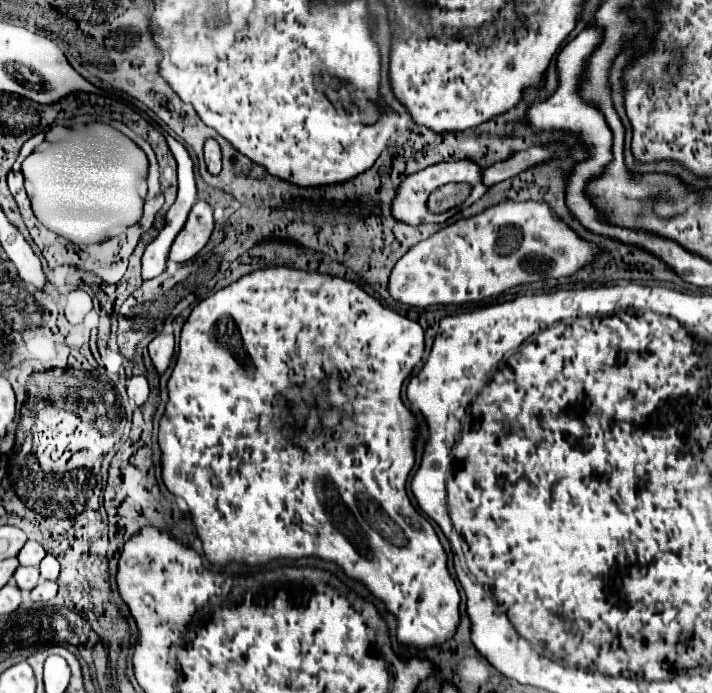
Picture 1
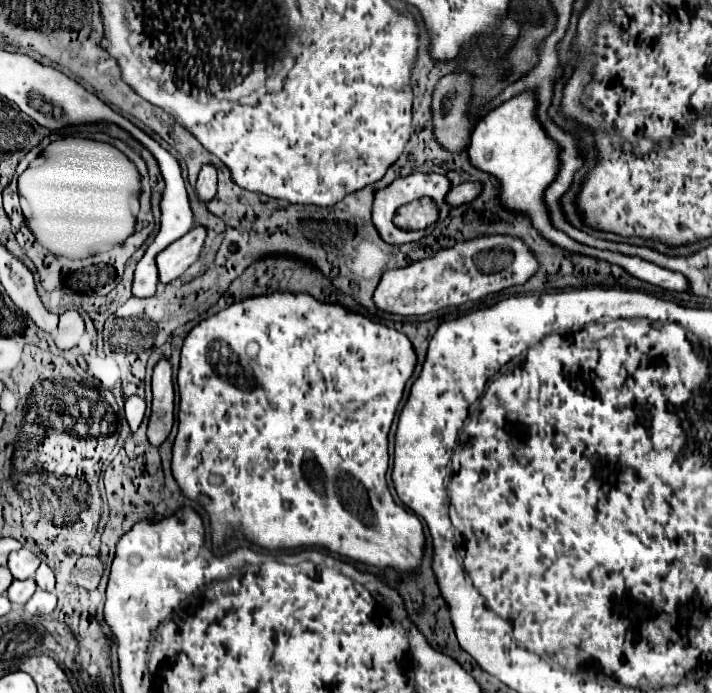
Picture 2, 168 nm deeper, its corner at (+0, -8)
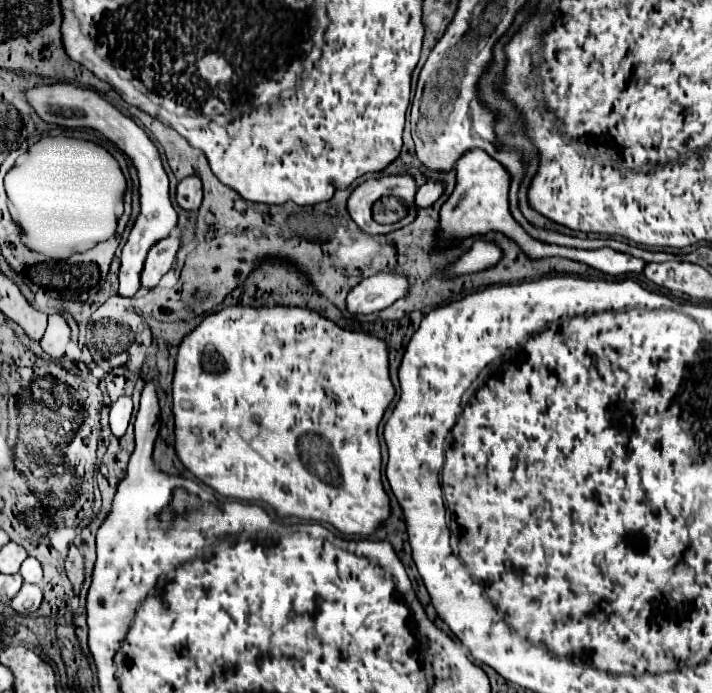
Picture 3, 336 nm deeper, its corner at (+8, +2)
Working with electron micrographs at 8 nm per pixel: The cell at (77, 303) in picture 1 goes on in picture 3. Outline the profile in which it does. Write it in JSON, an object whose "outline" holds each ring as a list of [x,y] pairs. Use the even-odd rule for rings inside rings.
{"outline":[[[50,313],[48,315],[48,329],[40,341],[42,349],[50,357],[62,357],[68,341],[70,341],[70,327],[68,327],[66,319],[60,313]]]}

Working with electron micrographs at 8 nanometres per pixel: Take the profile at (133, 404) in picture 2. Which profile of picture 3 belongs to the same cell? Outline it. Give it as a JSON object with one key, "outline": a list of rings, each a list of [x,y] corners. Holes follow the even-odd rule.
{"outline":[[[122,395],[112,407],[110,407],[110,427],[116,437],[122,437],[126,433],[126,427],[132,417],[132,397]]]}

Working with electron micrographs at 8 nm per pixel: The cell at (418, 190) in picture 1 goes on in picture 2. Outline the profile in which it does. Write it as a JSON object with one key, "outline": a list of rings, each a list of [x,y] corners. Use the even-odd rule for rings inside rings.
{"outline":[[[412,173],[408,177],[400,177],[400,179],[394,179],[388,187],[380,189],[374,197],[374,205],[372,205],[372,223],[378,231],[378,235],[382,237],[382,241],[390,243],[390,245],[404,245],[404,243],[412,243],[412,241],[418,241],[426,235],[426,231],[402,231],[398,227],[394,227],[392,219],[394,219],[394,213],[398,207],[414,201],[414,199],[420,199],[420,197],[430,197],[438,209],[440,209],[440,219],[444,221],[448,217],[448,213],[452,211],[452,207],[448,207],[444,203],[444,197],[446,193],[450,191],[450,181],[444,177],[444,175],[438,175],[438,173]]]}

